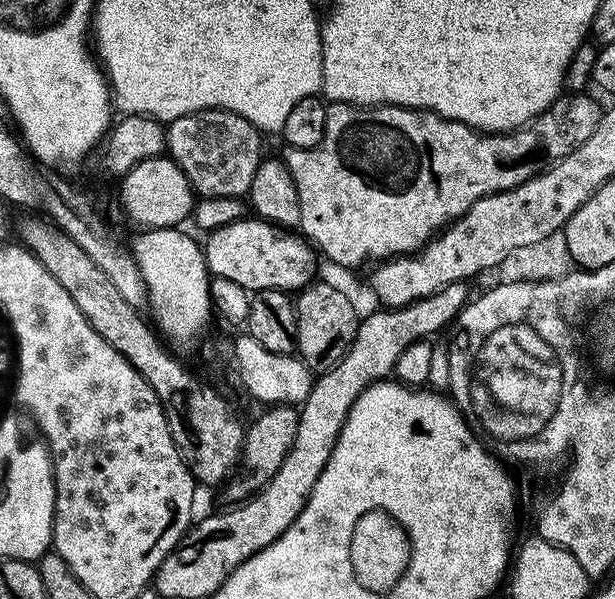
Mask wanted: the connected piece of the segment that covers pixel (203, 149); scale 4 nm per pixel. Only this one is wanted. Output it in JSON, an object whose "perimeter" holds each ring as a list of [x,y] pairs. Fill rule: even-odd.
{"perimeter":[[[206,109],[169,121],[166,131],[166,150],[179,165],[197,197],[245,197],[252,178],[262,161],[262,134],[246,118],[232,111]]]}

